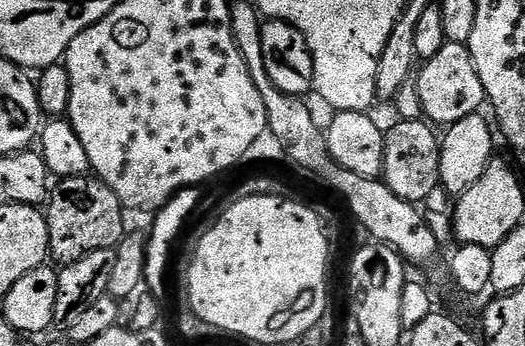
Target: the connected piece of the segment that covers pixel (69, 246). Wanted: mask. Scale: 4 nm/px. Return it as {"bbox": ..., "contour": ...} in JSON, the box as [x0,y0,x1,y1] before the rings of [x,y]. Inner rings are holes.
{"bbox":[46,175,126,266],"contour":[[[95,175],[57,180],[46,202],[51,260],[60,261],[59,264],[65,266],[94,251],[115,249],[126,236],[124,213],[126,209],[120,204],[118,195],[114,195],[108,184]]]}

